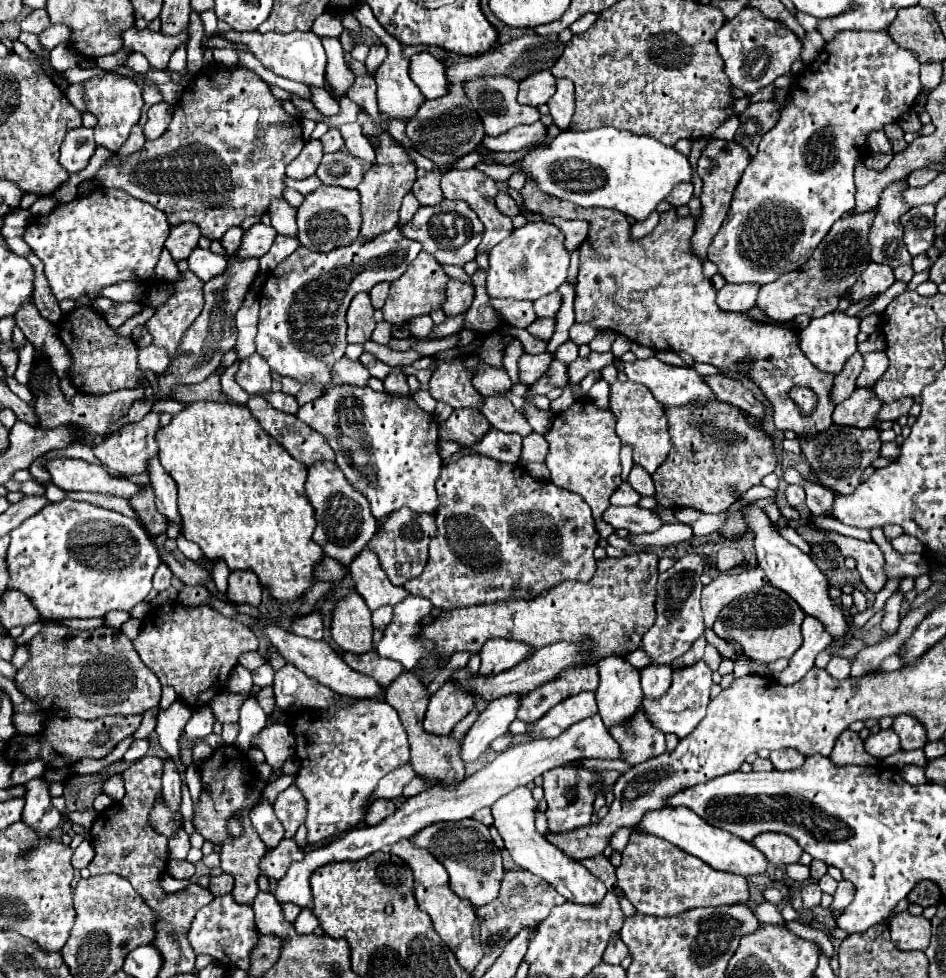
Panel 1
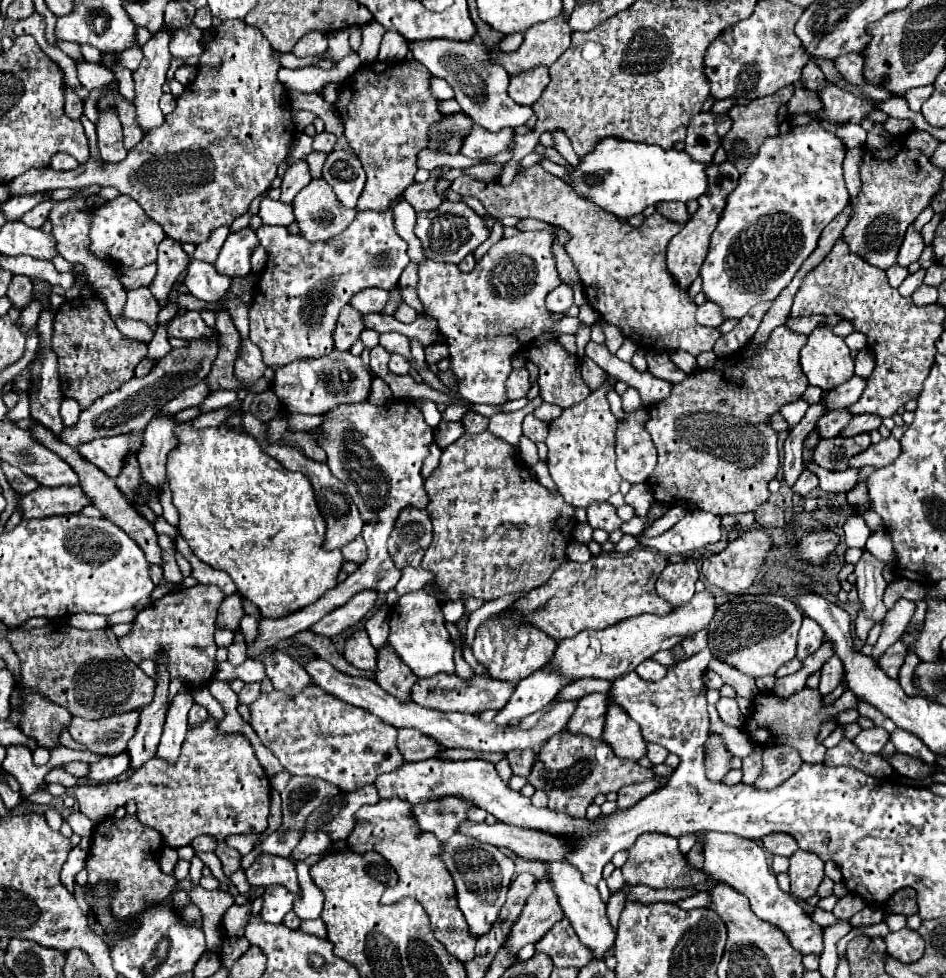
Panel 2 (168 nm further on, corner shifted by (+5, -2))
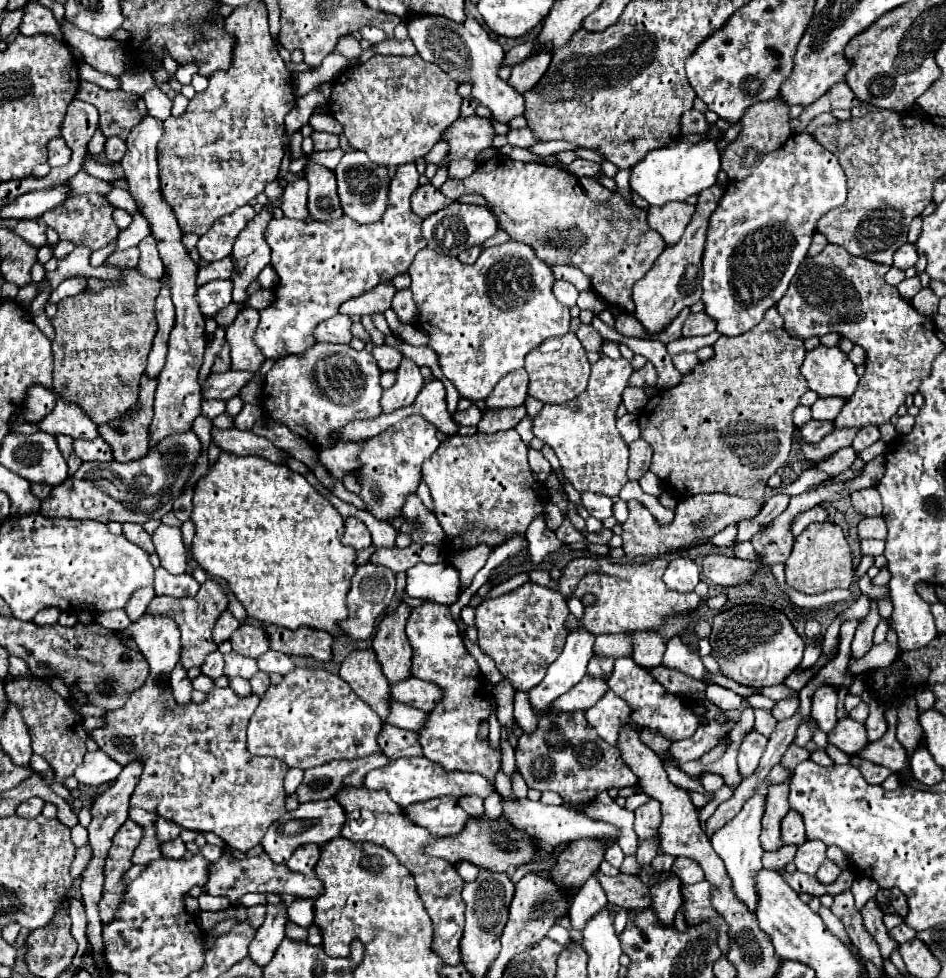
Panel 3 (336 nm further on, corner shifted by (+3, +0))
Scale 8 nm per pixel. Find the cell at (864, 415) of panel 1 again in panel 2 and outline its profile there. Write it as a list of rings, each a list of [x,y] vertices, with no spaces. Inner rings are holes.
[[[843,409],[843,411],[829,411],[829,413],[825,413],[817,421],[815,431],[817,431],[817,435],[821,439],[831,439],[831,437],[837,437],[839,431],[843,427],[847,427],[849,421],[851,421],[851,413],[847,409]]]

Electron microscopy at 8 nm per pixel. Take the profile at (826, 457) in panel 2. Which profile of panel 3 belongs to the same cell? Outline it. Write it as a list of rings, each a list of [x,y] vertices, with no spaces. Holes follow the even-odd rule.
[[[867,425],[867,427],[861,427],[861,431],[857,433],[857,437],[855,437],[855,441],[853,441],[853,449],[859,453],[859,451],[863,451],[863,449],[867,449],[869,445],[873,445],[877,439],[879,439],[881,435],[879,435],[879,429],[875,427],[875,425]]]

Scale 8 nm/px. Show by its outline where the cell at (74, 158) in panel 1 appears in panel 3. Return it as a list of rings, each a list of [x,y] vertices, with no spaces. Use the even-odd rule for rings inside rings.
[[[61,137],[51,139],[49,145],[47,145],[47,151],[49,151],[49,165],[51,167],[67,165],[69,159],[71,159],[71,149],[67,147],[65,139],[61,139]]]

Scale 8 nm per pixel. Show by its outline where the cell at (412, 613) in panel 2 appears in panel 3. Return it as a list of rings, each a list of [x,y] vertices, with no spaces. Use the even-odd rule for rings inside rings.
[[[423,601],[423,605],[413,607],[413,613],[409,613],[405,631],[413,647],[411,675],[431,681],[443,689],[443,701],[435,705],[435,709],[429,713],[427,725],[419,731],[419,743],[425,757],[439,763],[447,771],[473,771],[493,781],[501,763],[501,751],[491,749],[487,741],[479,741],[477,727],[479,721],[487,719],[495,707],[489,703],[489,699],[485,699],[479,667],[467,653],[449,607],[435,601]]]

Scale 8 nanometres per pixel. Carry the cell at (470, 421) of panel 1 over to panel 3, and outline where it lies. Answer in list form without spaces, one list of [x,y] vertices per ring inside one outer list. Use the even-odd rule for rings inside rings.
[[[525,403],[511,409],[511,411],[499,411],[499,409],[491,409],[491,411],[485,411],[479,425],[477,425],[477,431],[479,433],[495,433],[495,431],[507,431],[511,427],[515,427],[523,417],[525,417],[527,409],[525,409]]]

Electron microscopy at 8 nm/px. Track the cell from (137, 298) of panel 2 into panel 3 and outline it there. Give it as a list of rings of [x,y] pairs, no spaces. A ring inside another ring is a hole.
[[[141,375],[141,413],[129,419],[115,419],[99,427],[99,435],[111,445],[113,457],[119,463],[129,463],[145,457],[149,441],[149,421],[153,417],[153,395],[157,379]]]

